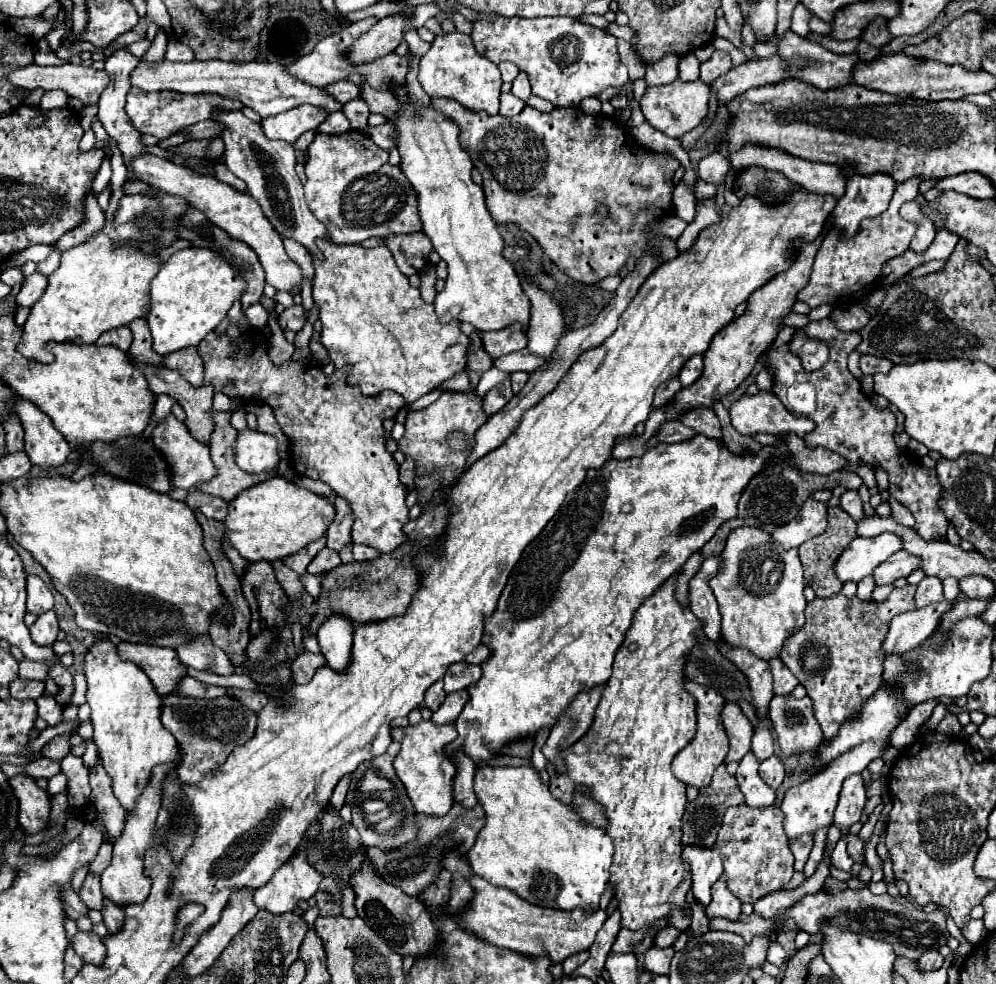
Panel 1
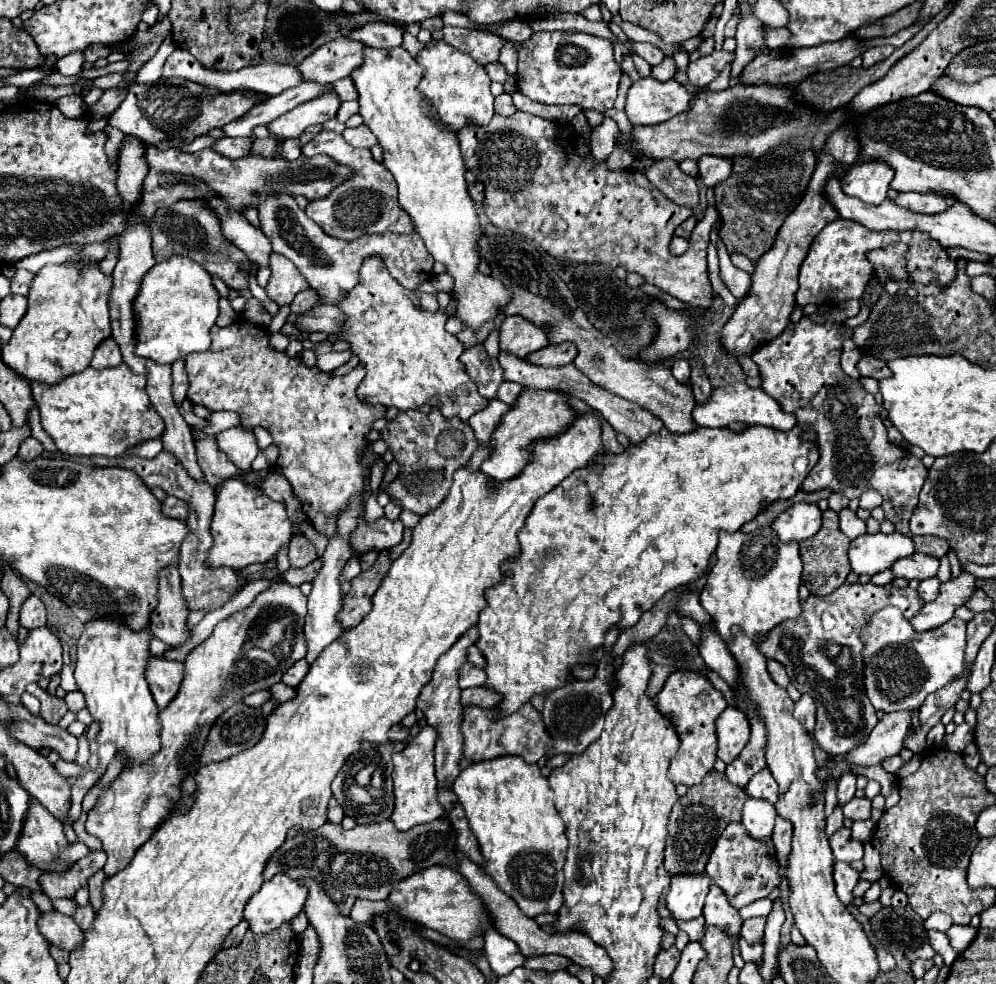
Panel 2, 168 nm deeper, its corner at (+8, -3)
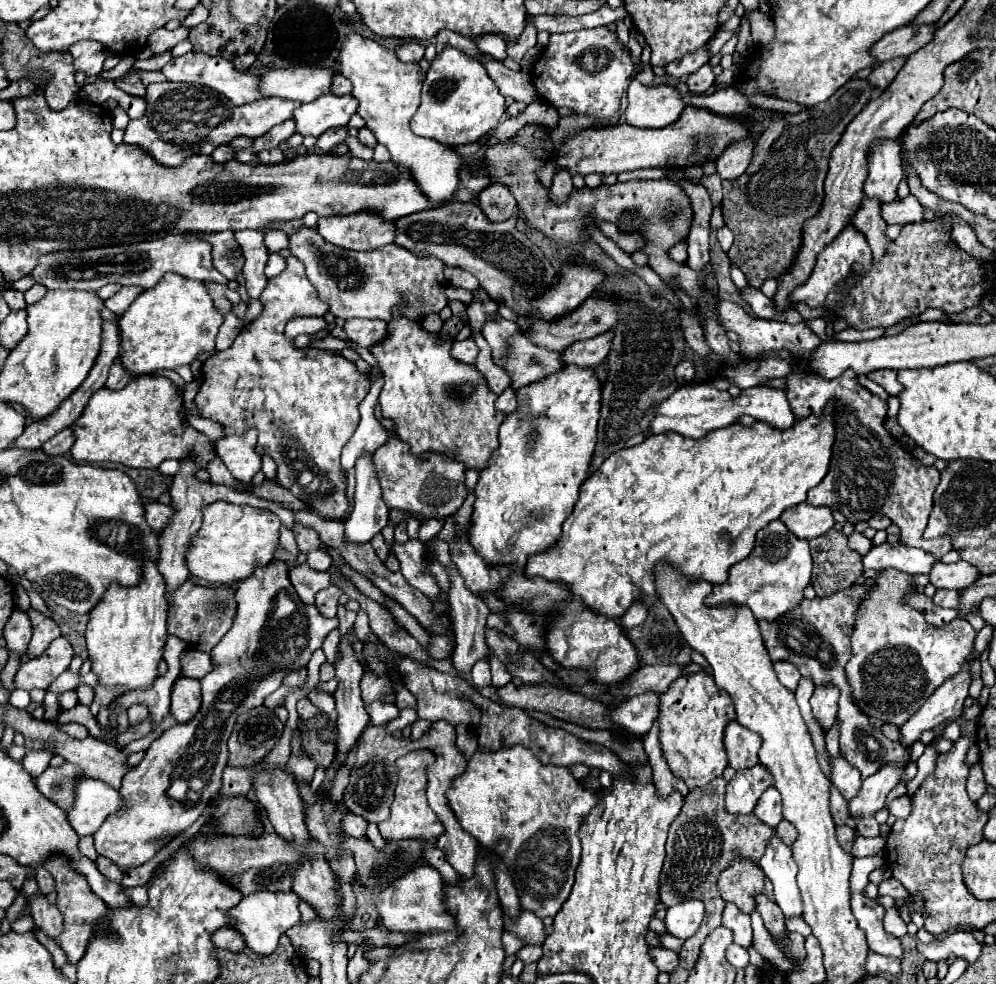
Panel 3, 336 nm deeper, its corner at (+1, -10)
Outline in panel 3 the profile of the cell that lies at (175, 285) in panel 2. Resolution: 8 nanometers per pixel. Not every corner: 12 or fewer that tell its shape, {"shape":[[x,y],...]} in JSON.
{"shape":[[168,272],[122,314],[132,378],[214,350],[222,314]]}

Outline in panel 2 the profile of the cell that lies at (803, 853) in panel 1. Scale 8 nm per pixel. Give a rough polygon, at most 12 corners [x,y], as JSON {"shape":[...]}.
{"shape":[[777,817],[773,845],[783,869],[789,867],[791,821]]}

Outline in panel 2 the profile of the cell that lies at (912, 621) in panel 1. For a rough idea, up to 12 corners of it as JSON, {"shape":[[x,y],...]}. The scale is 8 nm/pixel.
{"shape":[[961,573],[941,585],[935,601],[911,617],[919,633],[935,629],[975,591],[975,579]]}

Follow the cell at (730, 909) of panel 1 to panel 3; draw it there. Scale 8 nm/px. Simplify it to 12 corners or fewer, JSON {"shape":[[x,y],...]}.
{"shape":[[726,904],[722,926],[734,932],[740,946],[752,944],[750,916]]}

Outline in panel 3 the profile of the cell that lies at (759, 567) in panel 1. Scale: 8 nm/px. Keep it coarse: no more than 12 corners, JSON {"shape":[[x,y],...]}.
{"shape":[[780,520],[714,584],[706,606],[772,622],[804,598],[812,556]]}

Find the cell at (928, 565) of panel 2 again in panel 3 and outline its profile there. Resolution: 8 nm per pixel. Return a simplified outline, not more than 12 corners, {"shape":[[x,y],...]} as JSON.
{"shape":[[960,560],[936,562],[930,582],[936,588],[968,588],[980,570]]}

